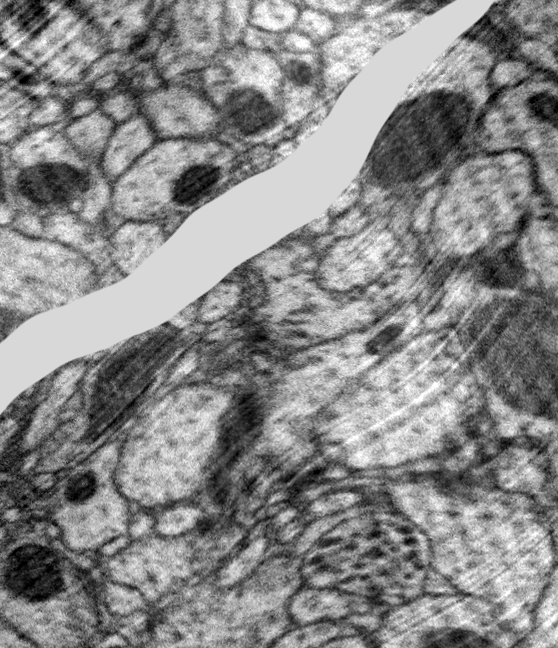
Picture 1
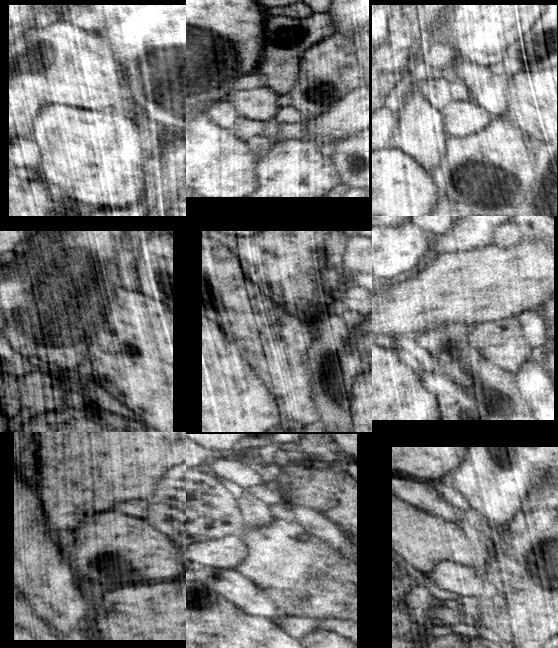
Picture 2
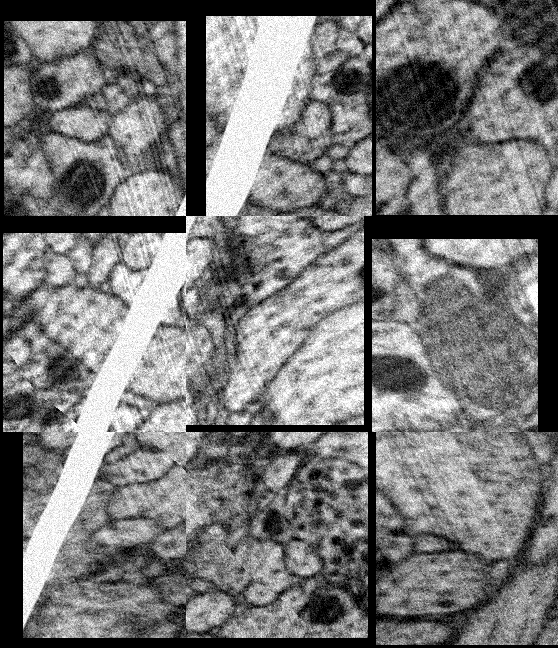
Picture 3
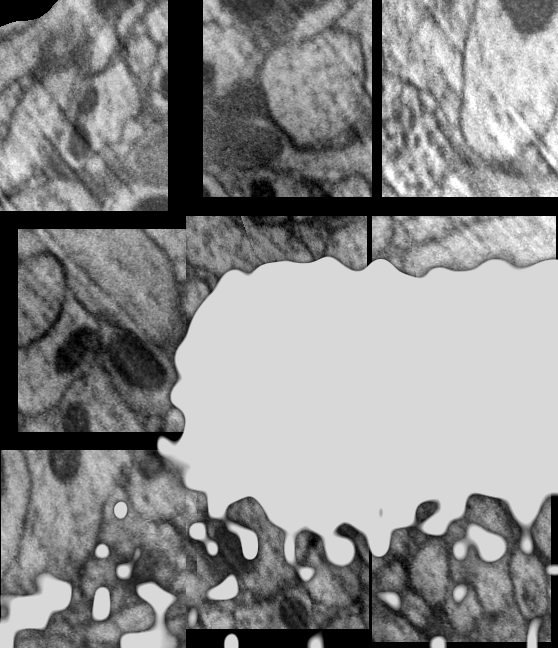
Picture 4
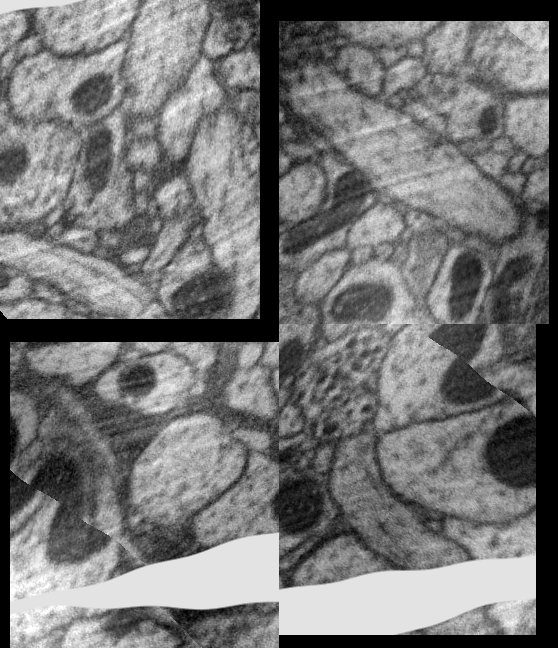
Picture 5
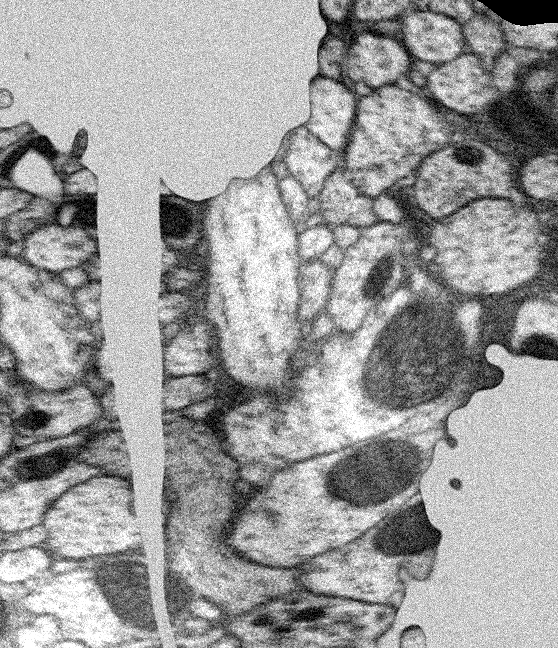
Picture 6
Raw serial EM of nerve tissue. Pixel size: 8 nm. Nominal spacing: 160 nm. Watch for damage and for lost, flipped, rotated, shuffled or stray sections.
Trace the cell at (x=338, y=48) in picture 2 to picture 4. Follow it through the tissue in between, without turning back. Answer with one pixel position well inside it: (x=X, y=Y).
(x=427, y=227)

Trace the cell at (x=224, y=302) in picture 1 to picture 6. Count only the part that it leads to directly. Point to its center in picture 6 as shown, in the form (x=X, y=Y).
(x=185, y=356)

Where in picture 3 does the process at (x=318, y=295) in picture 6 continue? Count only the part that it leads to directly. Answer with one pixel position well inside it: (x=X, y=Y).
(x=271, y=182)

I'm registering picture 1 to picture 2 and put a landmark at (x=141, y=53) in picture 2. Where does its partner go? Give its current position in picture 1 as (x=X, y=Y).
(x=464, y=100)

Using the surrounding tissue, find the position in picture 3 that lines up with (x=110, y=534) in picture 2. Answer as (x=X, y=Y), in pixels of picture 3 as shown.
(x=448, y=572)

